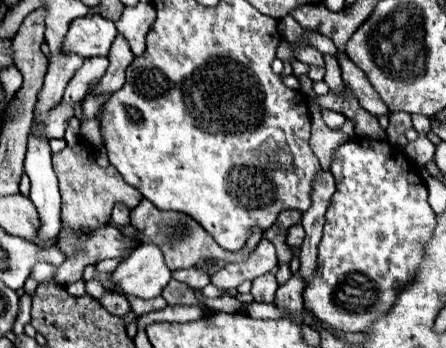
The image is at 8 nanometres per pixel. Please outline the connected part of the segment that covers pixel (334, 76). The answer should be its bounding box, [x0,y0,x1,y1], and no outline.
[324,54,344,92]

